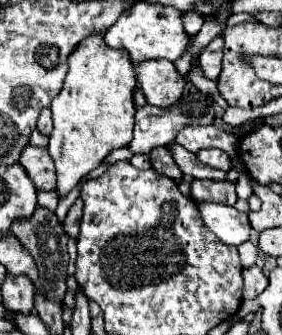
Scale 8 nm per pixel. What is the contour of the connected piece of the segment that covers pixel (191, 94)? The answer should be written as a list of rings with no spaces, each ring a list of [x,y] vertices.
[[[188,85],[184,91],[184,97],[178,101],[178,105],[174,105],[172,109],[156,109],[152,105],[140,107],[136,111],[136,127],[134,127],[134,139],[128,145],[128,149],[132,153],[150,153],[154,147],[160,145],[168,145],[168,141],[174,141],[178,131],[186,125],[210,125],[216,117],[214,111],[214,101],[210,93],[202,93],[196,87]]]

